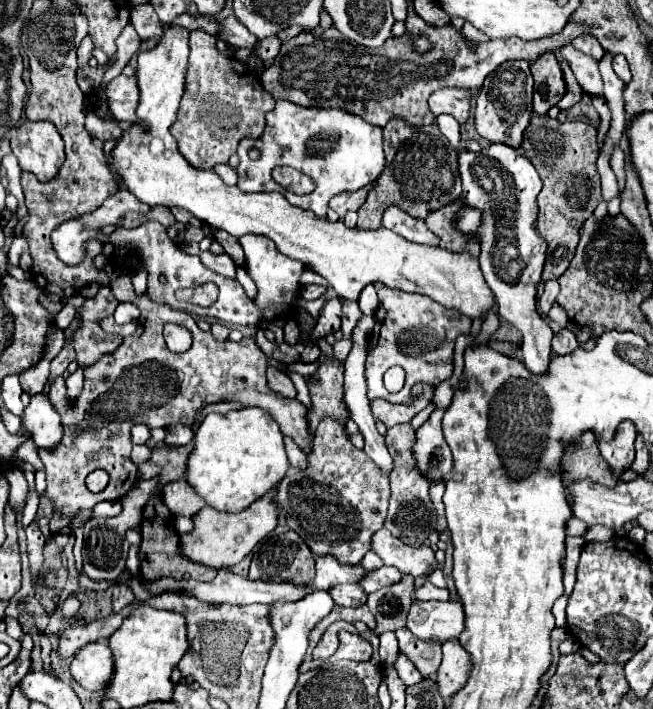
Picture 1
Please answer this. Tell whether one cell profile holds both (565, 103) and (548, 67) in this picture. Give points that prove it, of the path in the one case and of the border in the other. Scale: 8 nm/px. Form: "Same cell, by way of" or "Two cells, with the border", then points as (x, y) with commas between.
Two cells, with the border (557, 105), (560, 102), (560, 99), (562, 99), (562, 97), (564, 97), (564, 95), (566, 94), (564, 72), (560, 67), (560, 59)

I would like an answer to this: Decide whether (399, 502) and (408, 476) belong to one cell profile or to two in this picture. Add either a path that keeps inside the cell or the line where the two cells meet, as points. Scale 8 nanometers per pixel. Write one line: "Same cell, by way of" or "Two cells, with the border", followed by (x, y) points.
Same cell, by way of (401, 489)

